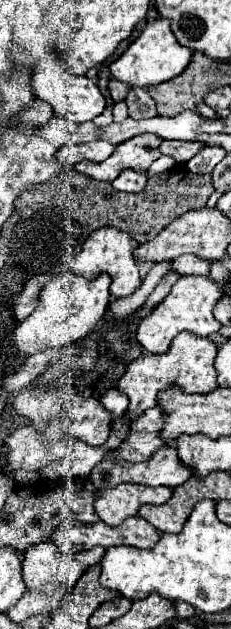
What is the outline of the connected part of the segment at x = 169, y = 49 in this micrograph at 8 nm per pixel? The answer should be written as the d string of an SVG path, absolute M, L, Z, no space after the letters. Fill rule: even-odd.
M158 18L156 22L148 24L142 30L142 34L130 44L130 48L120 56L120 60L110 64L110 72L120 82L126 82L138 88L150 88L176 78L190 64L190 58L192 58L192 52L188 48L182 48L174 40L170 22L166 18Z

